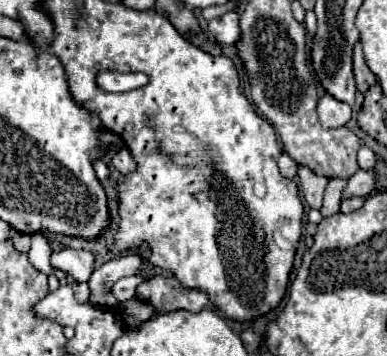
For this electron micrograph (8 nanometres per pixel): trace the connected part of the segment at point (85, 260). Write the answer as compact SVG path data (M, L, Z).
M61 250L51 254L51 264L67 274L71 274L79 282L87 282L89 274L95 270L95 254L85 250Z

